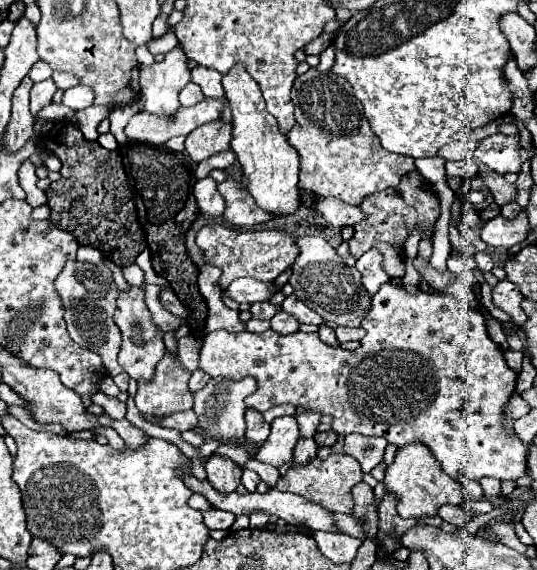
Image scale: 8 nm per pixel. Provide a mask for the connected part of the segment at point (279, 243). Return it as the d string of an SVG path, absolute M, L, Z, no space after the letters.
M211 223L211 225L201 227L195 241L197 241L205 261L223 271L217 281L221 291L225 291L227 285L239 277L255 277L259 281L273 281L287 267L291 267L299 255L299 245L295 245L297 237L289 235L285 231L277 231L277 229L273 229L273 231L269 231L269 229L265 229L265 231L235 231L227 225Z

